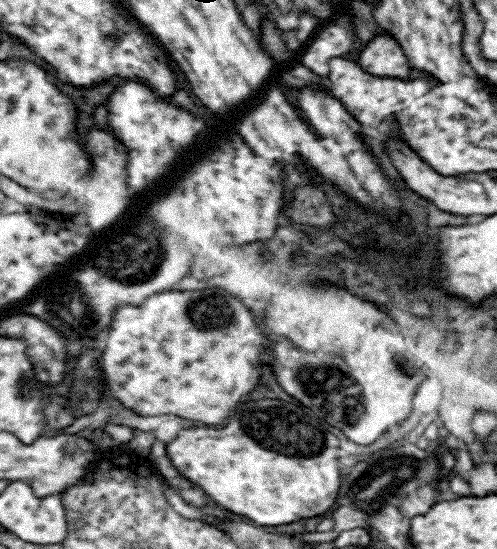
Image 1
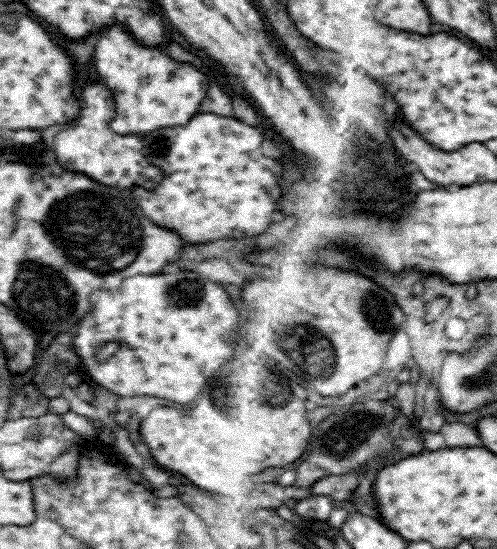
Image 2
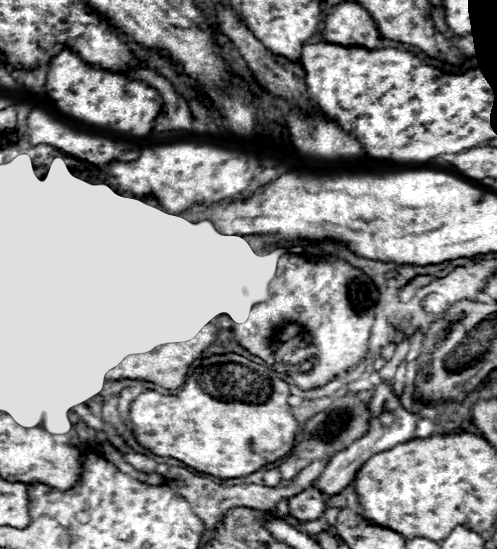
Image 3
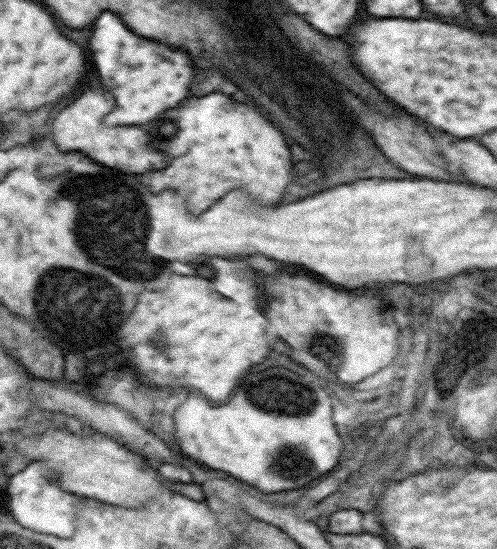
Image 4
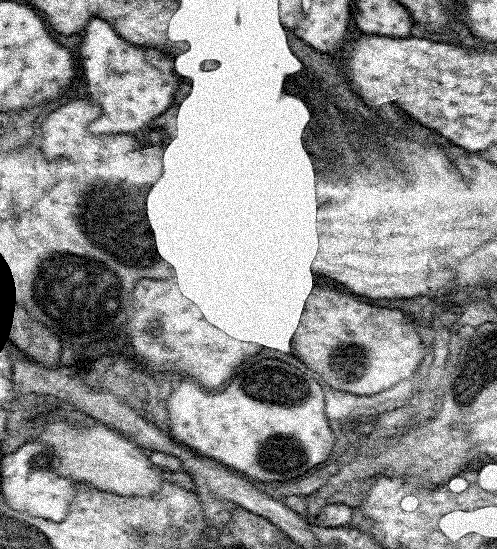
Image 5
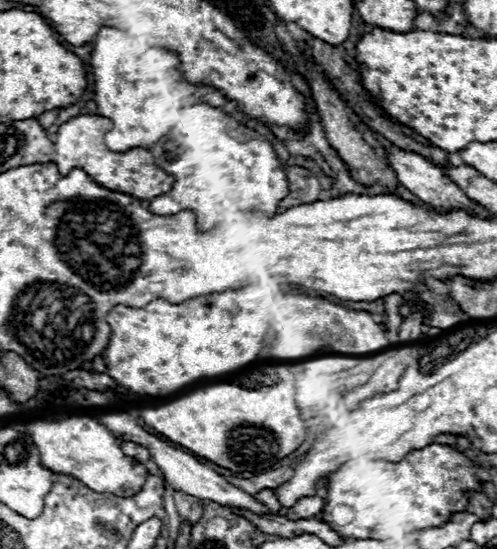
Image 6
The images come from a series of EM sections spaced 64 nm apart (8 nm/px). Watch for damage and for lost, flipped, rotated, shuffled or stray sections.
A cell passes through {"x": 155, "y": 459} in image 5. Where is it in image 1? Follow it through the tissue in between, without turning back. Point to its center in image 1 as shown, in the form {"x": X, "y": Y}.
{"x": 194, "y": 498}

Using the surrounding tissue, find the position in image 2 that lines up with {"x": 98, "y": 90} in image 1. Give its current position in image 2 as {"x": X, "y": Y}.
{"x": 88, "y": 40}

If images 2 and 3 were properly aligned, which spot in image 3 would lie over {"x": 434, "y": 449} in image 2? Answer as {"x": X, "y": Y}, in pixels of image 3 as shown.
{"x": 420, "y": 434}

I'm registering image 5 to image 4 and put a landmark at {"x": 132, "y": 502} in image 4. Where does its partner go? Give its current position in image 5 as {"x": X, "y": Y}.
{"x": 121, "y": 488}

